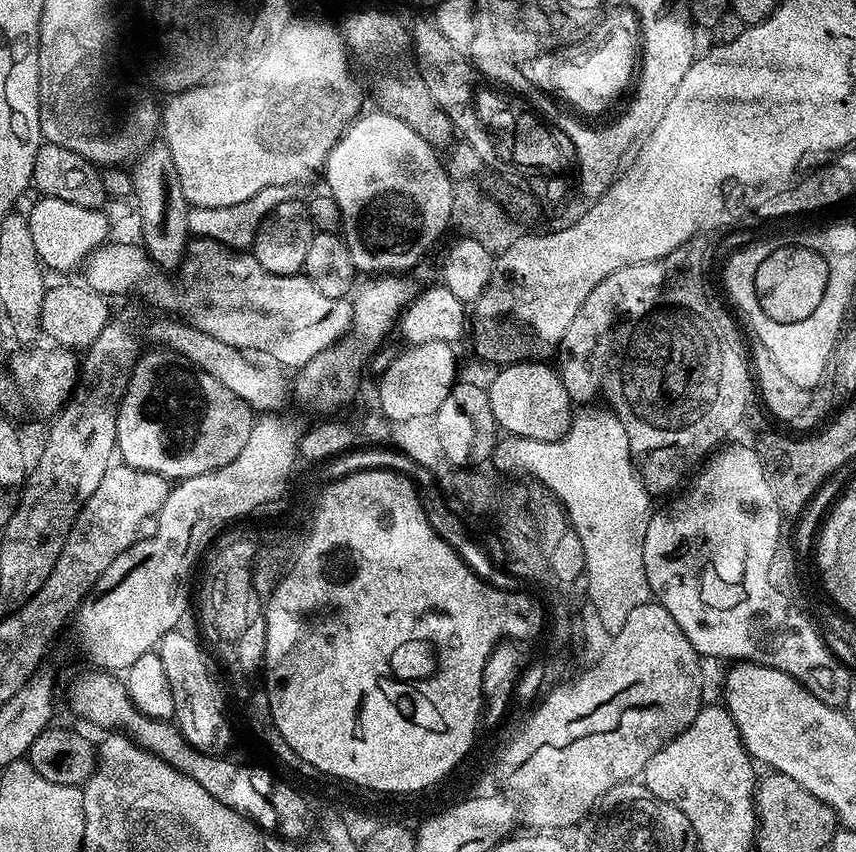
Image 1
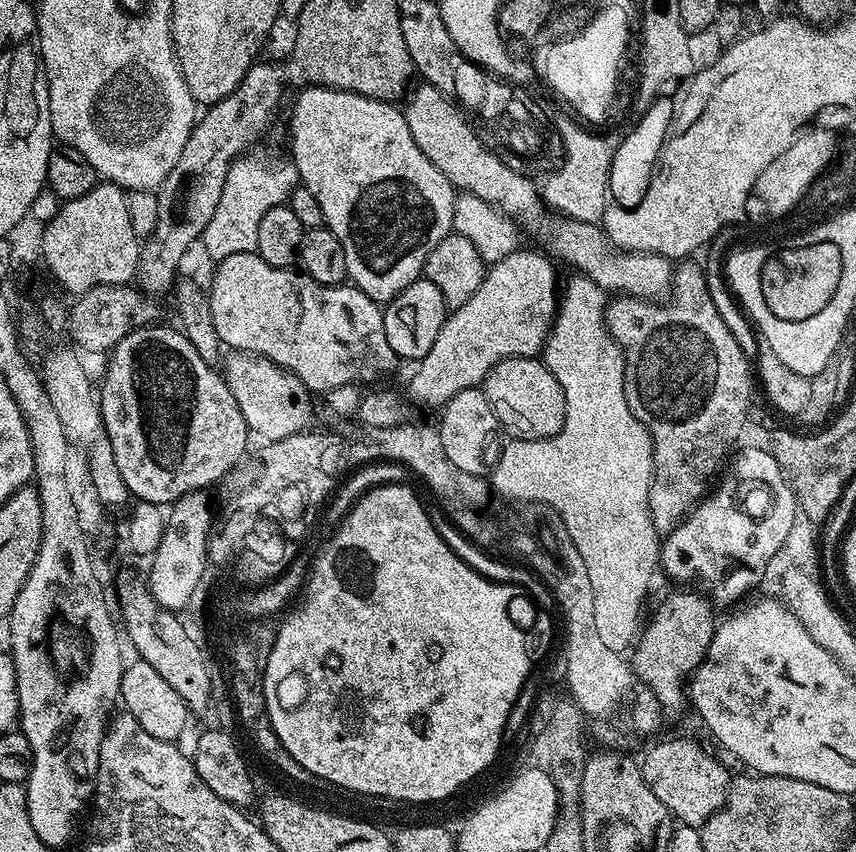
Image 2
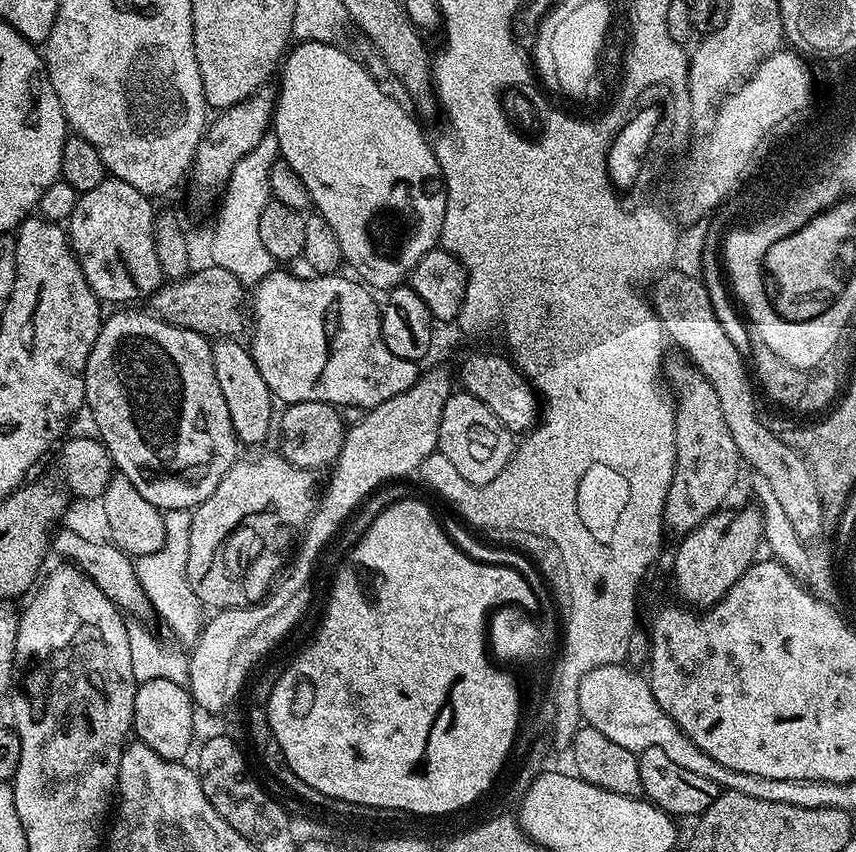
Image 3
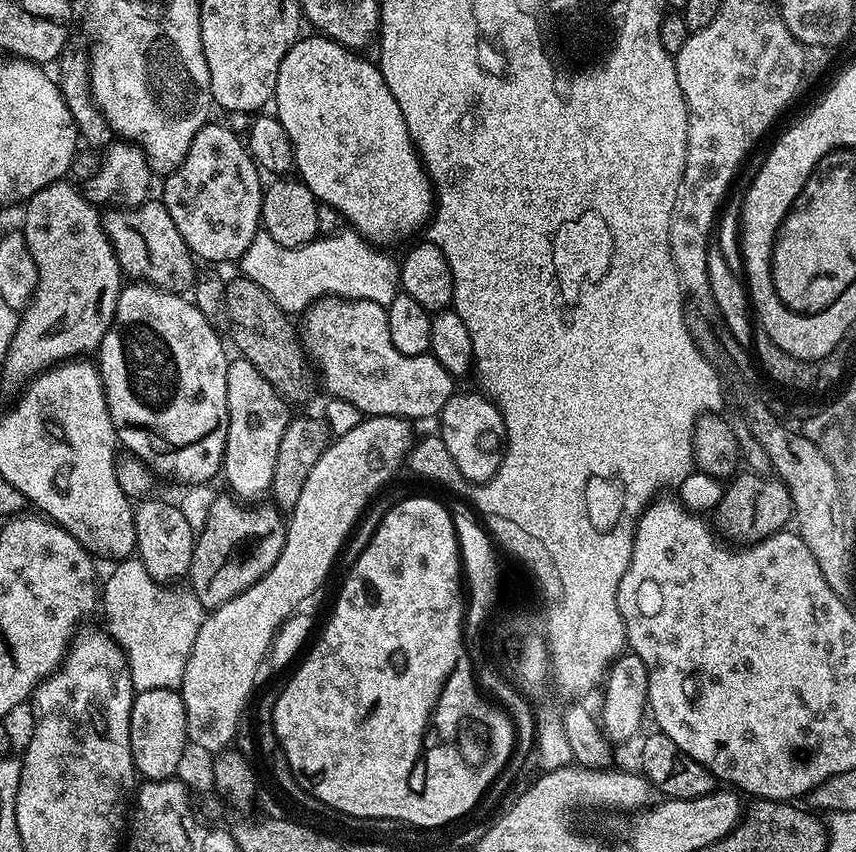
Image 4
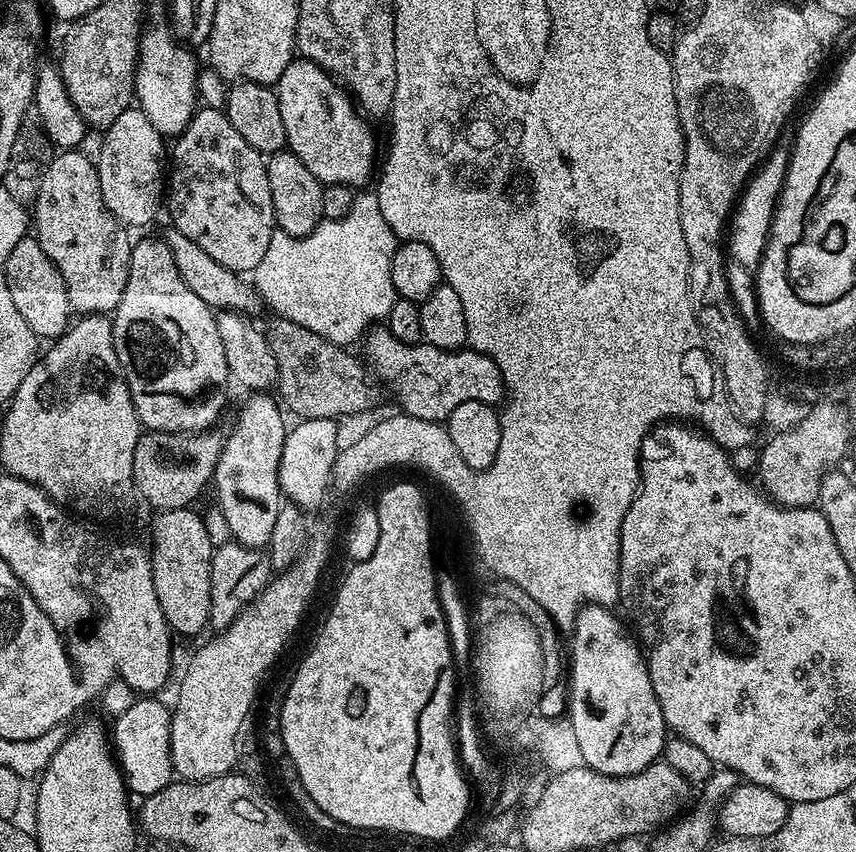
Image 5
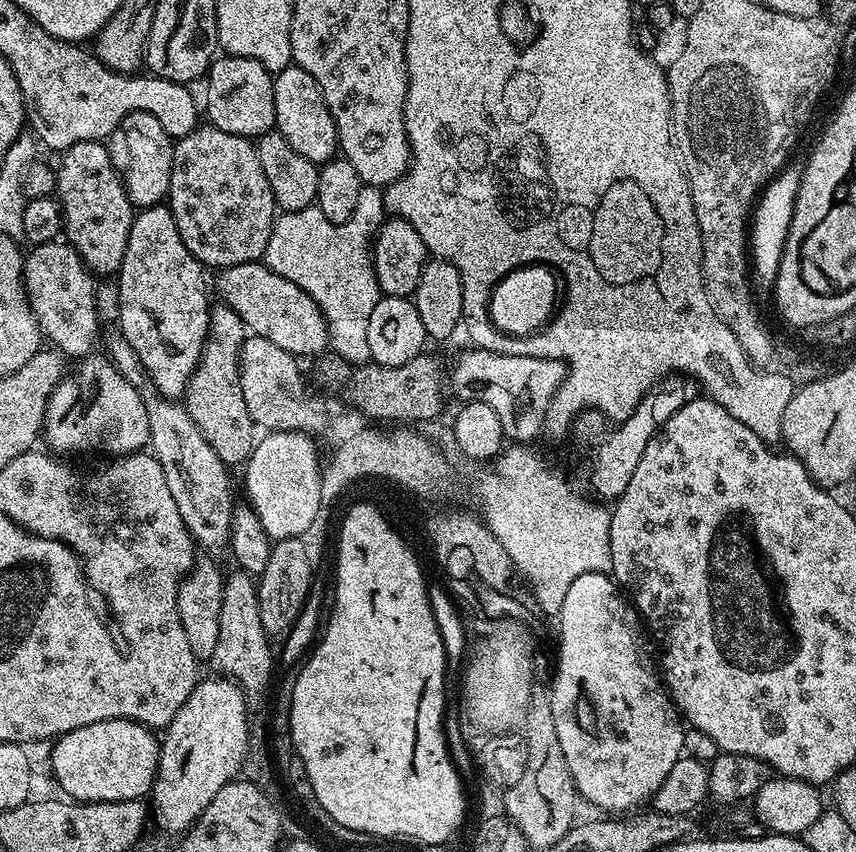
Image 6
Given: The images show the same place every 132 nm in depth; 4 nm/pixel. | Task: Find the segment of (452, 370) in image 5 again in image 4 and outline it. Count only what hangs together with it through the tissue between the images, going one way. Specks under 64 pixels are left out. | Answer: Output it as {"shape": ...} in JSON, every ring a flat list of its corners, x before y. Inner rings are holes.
{"shape":[[326,296,323,300,314,301,311,306,303,313,304,328,302,324,302,343,304,351,309,361,314,362,315,371,318,373,319,379,322,381,322,388,328,391,329,397,336,397,350,402,351,406,356,406,365,417,369,416,397,416,409,422,417,422,416,420,428,420,439,417,440,412,446,406,446,402,457,391,457,381,446,370,446,366,442,366,432,357,431,354,422,356,411,356,410,354,402,354,402,350,398,350,398,346,394,346,394,342,390,342,390,326,388,325,388,309,378,302,370,302,369,300,342,300,339,296]]}

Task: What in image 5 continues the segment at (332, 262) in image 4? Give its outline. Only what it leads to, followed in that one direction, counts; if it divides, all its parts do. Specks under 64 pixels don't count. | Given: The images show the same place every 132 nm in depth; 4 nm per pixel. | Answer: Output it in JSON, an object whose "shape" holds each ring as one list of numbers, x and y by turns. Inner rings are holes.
{"shape":[[364,190,357,195,350,214,341,220,321,219,318,231,310,236,286,236,277,234,270,238,270,247,254,273,254,291,276,311,277,317,298,322,306,330,314,330,324,340,341,346,352,346,373,327,379,318,387,317,398,299,394,282,390,278,392,256,396,253,397,239,386,226,382,210,378,206,375,191]]}

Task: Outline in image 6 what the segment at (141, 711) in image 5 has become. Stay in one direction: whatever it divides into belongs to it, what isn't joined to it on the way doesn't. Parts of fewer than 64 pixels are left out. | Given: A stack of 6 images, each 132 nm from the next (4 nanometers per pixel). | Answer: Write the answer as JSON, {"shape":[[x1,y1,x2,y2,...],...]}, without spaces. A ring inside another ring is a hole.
{"shape":[[103,720,90,726,76,728,59,737,51,745,52,776,65,797,76,802,93,804,99,800,139,800,147,797,156,781,156,771,160,761,160,740,151,728,133,720]]}

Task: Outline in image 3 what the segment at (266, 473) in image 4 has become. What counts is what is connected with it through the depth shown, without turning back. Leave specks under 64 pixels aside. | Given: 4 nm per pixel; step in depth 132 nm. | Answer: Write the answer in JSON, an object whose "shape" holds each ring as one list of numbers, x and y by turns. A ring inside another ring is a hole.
{"shape":[[216,338,211,341,212,357,214,358,214,378,218,378,218,387,222,390,222,398,226,398,226,407,230,410,230,422,236,431,236,439,241,445,260,444,268,436,268,431,273,431,274,414,272,418,272,404,274,397,272,391,266,386,262,374,258,374,258,366,254,362,251,351,240,345,236,338]]}

